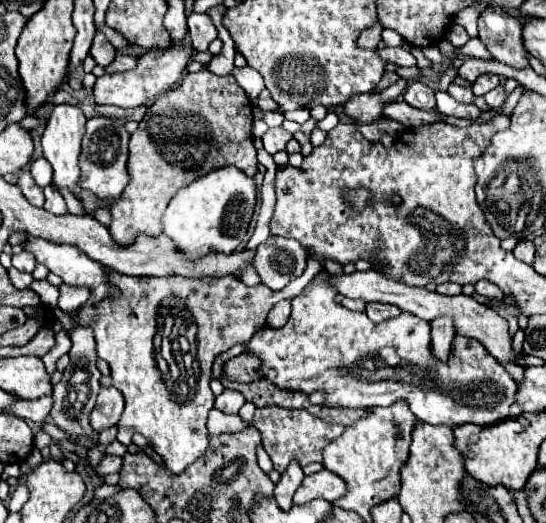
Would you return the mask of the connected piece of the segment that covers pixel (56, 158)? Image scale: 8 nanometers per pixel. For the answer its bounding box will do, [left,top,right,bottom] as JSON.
[42,104,108,216]

